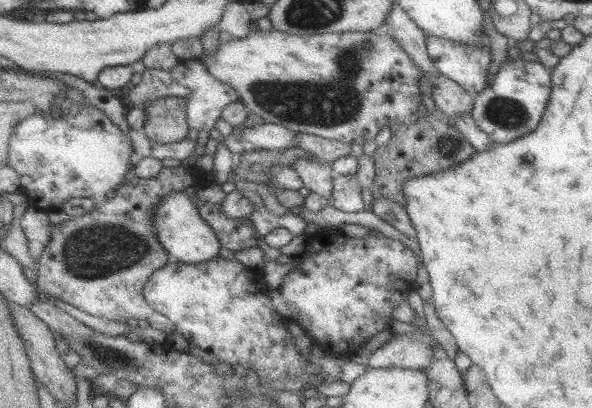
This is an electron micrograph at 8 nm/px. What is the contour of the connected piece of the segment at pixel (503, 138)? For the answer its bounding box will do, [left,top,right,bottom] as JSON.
[469,57,550,143]

